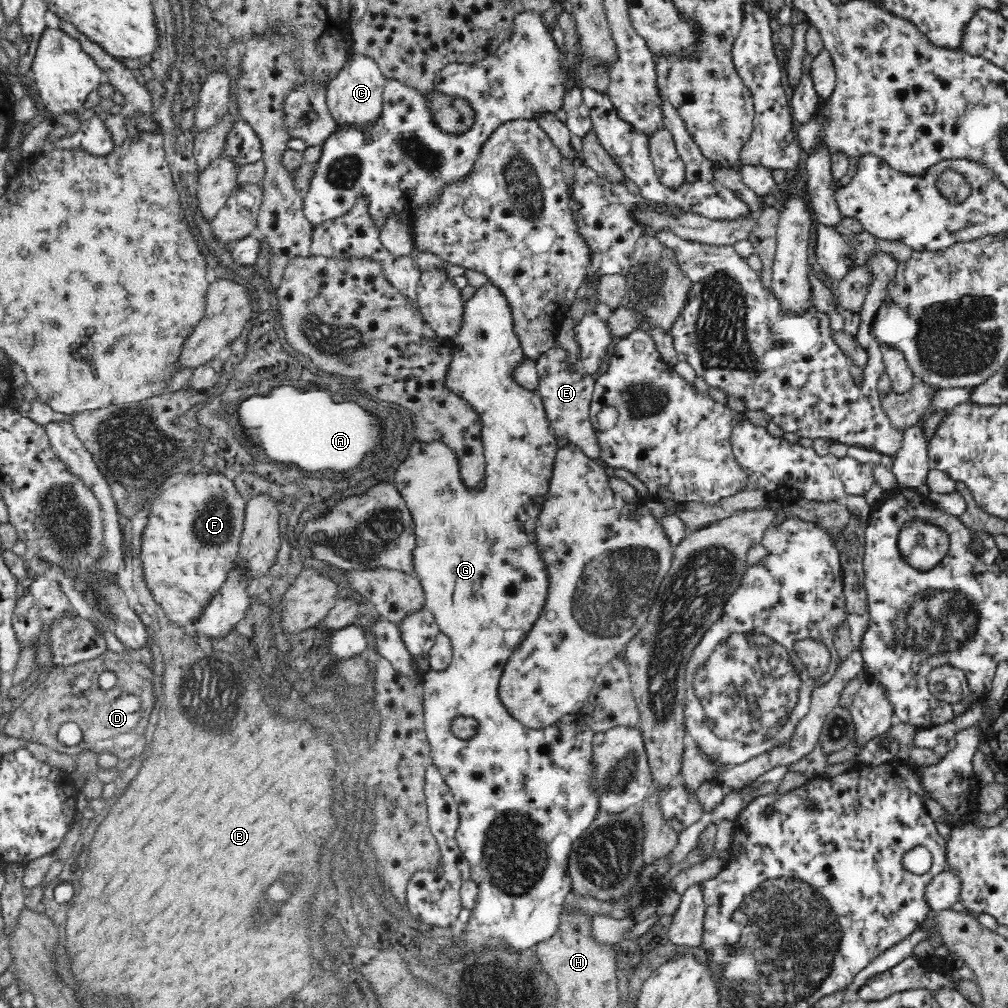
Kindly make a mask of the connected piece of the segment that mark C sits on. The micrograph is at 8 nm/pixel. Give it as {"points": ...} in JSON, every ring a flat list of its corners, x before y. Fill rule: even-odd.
{"points":[[354,53,354,58,338,72,327,86,327,105,338,125,371,129,378,124,383,111,386,78,374,60]]}

